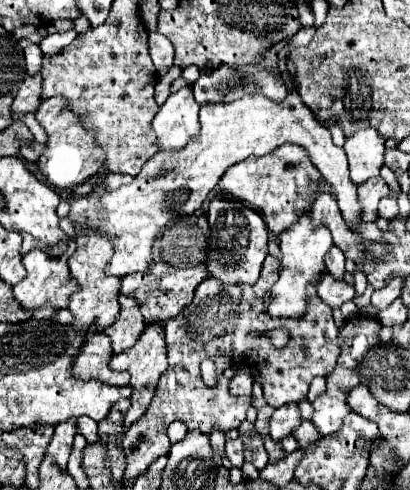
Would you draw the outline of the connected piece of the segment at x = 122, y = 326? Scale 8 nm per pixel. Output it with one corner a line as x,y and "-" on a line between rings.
120,296
118,302
120,302
120,314
118,314
116,322
104,330
104,334
110,336
110,340
112,340
114,354
120,354
120,352
132,348
146,326
142,322
138,302
134,302
132,296

